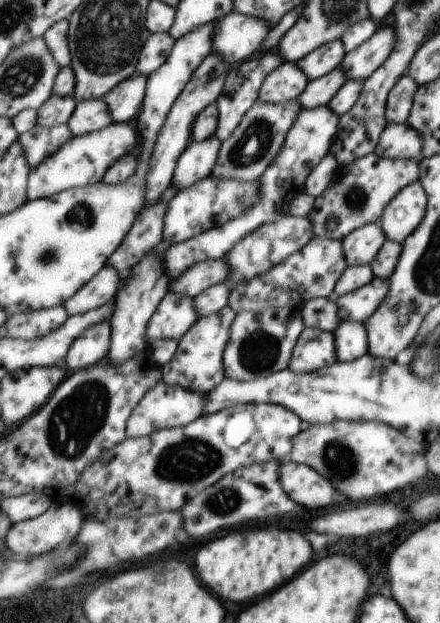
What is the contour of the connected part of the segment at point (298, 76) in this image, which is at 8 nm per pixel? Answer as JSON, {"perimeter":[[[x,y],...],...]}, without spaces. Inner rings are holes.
{"perimeter":[[[284,62],[265,77],[256,102],[275,104],[295,100],[307,88],[308,81],[298,63]]]}

